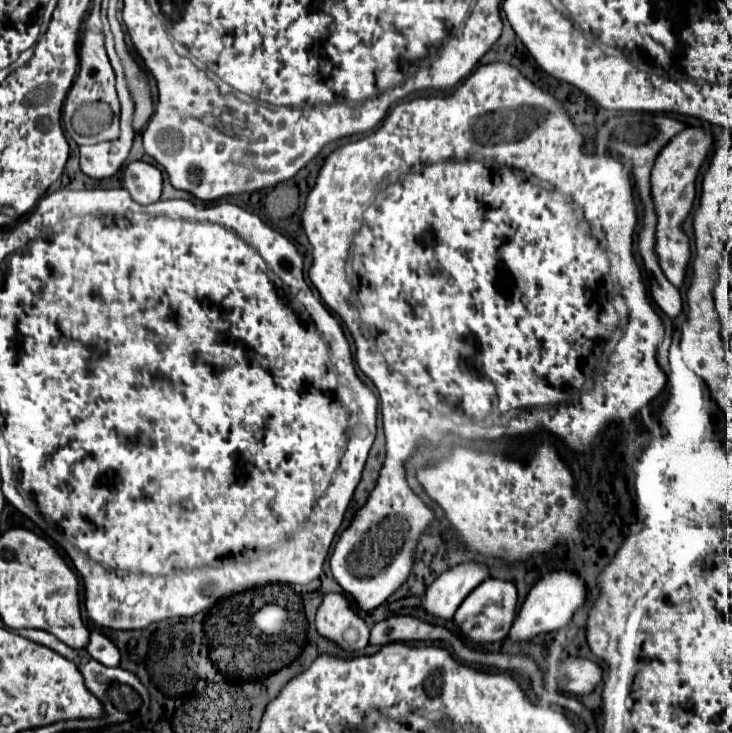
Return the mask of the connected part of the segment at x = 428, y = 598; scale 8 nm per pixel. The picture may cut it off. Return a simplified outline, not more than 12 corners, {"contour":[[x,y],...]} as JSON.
{"contour":[[467,562],[443,572],[427,590],[427,616],[451,620],[465,596],[487,578]]}

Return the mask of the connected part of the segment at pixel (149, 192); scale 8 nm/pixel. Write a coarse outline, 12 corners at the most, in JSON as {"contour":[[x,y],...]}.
{"contour":[[127,162],[123,184],[135,202],[161,196],[163,176],[147,162]]}

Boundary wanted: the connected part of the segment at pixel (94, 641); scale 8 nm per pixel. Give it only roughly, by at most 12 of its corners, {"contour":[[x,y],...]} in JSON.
{"contour":[[91,632],[85,650],[105,666],[119,666],[119,650],[107,636]]}

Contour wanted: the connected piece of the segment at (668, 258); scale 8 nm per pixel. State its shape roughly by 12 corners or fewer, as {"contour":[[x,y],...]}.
{"contour":[[685,128],[657,154],[655,254],[673,286],[691,258],[681,230],[711,134]]}

